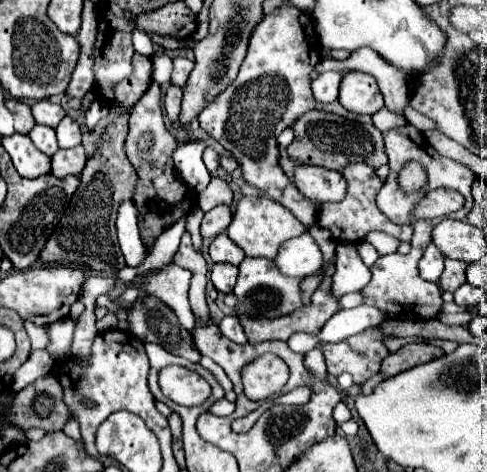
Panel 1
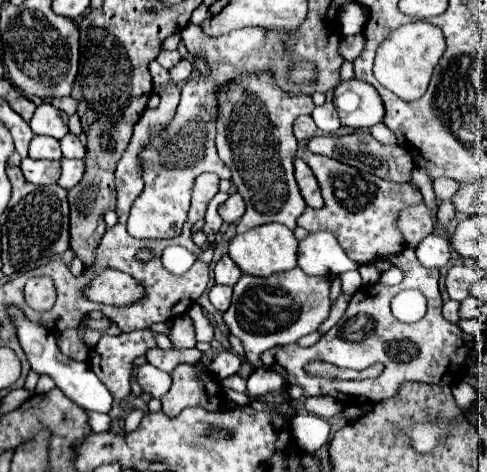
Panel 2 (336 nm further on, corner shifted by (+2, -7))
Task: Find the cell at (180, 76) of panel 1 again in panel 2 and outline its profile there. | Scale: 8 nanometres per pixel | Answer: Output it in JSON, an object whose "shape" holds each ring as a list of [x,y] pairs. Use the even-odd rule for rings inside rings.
{"shape":[[[175,50],[175,52],[161,52],[159,56],[157,56],[157,62],[163,66],[163,68],[167,68],[167,70],[171,70],[177,62],[181,60],[181,54]]]}

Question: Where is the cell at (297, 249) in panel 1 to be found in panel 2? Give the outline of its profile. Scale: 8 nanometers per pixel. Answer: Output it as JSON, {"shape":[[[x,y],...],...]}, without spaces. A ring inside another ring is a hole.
{"shape":[[[315,232],[309,234],[305,240],[299,242],[299,268],[311,276],[335,276],[335,274],[343,274],[347,270],[359,268],[357,264],[353,264],[353,260],[349,260],[343,252],[343,248],[339,246],[339,242],[329,234],[329,232]]]}

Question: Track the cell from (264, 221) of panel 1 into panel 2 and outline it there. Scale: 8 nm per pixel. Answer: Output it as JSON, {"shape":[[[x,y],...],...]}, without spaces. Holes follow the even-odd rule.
{"shape":[[[271,222],[263,226],[255,226],[249,232],[235,234],[229,240],[229,256],[241,268],[243,274],[251,276],[271,276],[275,272],[285,272],[297,266],[297,238],[293,230],[285,228],[283,224]]]}

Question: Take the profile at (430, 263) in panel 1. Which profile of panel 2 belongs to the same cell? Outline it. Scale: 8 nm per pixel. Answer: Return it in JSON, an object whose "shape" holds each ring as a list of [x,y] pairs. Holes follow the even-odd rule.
{"shape":[[[433,234],[419,242],[419,246],[415,248],[415,254],[417,254],[417,260],[421,262],[421,266],[425,266],[425,268],[441,268],[451,258],[447,238],[433,236]]]}

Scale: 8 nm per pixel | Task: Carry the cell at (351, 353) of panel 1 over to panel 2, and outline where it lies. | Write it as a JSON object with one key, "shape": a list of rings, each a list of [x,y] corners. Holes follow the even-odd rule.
{"shape":[[[406,247],[401,252],[389,256],[392,265],[402,269],[405,278],[397,286],[361,286],[357,294],[353,296],[347,312],[341,318],[341,326],[331,328],[327,334],[321,336],[321,340],[309,348],[303,348],[299,344],[271,348],[269,352],[261,354],[261,362],[265,368],[279,370],[287,376],[289,384],[299,384],[305,390],[305,396],[333,396],[341,400],[343,404],[369,404],[369,402],[381,402],[385,398],[391,398],[397,394],[399,386],[405,380],[419,380],[437,384],[441,376],[447,372],[451,354],[455,354],[463,346],[463,332],[457,324],[447,322],[441,316],[441,294],[439,294],[439,270],[429,270],[419,264],[415,255],[415,249]],[[407,288],[417,288],[427,298],[427,314],[415,322],[415,324],[403,324],[391,314],[391,298]],[[309,362],[327,362],[339,368],[355,368],[363,370],[375,362],[383,362],[385,370],[377,378],[369,380],[339,380],[339,378],[319,378],[311,376],[305,366]]]}

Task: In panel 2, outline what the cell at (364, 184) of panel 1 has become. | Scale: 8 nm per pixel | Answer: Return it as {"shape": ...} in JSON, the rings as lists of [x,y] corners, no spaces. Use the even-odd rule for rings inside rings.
{"shape":[[[309,154],[307,164],[321,186],[325,206],[319,210],[306,207],[297,220],[301,228],[307,232],[333,232],[345,254],[357,264],[369,264],[405,248],[405,240],[399,234],[395,220],[401,208],[423,200],[413,184],[393,184],[319,154]]]}

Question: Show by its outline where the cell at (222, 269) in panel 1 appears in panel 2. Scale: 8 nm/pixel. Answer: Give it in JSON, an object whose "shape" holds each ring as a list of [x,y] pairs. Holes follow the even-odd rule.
{"shape":[[[215,284],[215,286],[209,290],[209,300],[211,300],[211,304],[213,304],[217,310],[225,312],[225,310],[229,308],[229,304],[231,304],[231,288],[229,288],[229,286],[219,286],[219,284]]]}

